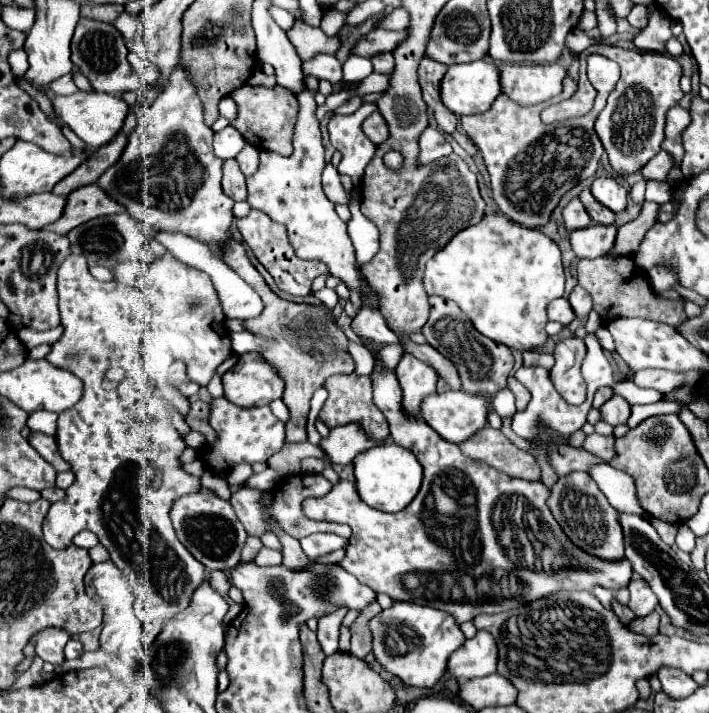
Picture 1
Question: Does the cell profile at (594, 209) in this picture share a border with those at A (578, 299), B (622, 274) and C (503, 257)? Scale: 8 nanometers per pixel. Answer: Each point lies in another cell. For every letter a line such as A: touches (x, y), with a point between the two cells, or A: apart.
A: apart
B: apart
C: apart

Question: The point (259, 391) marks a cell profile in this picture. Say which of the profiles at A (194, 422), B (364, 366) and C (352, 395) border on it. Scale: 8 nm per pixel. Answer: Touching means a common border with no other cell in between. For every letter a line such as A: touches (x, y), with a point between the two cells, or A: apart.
A: apart
B: apart
C: apart

